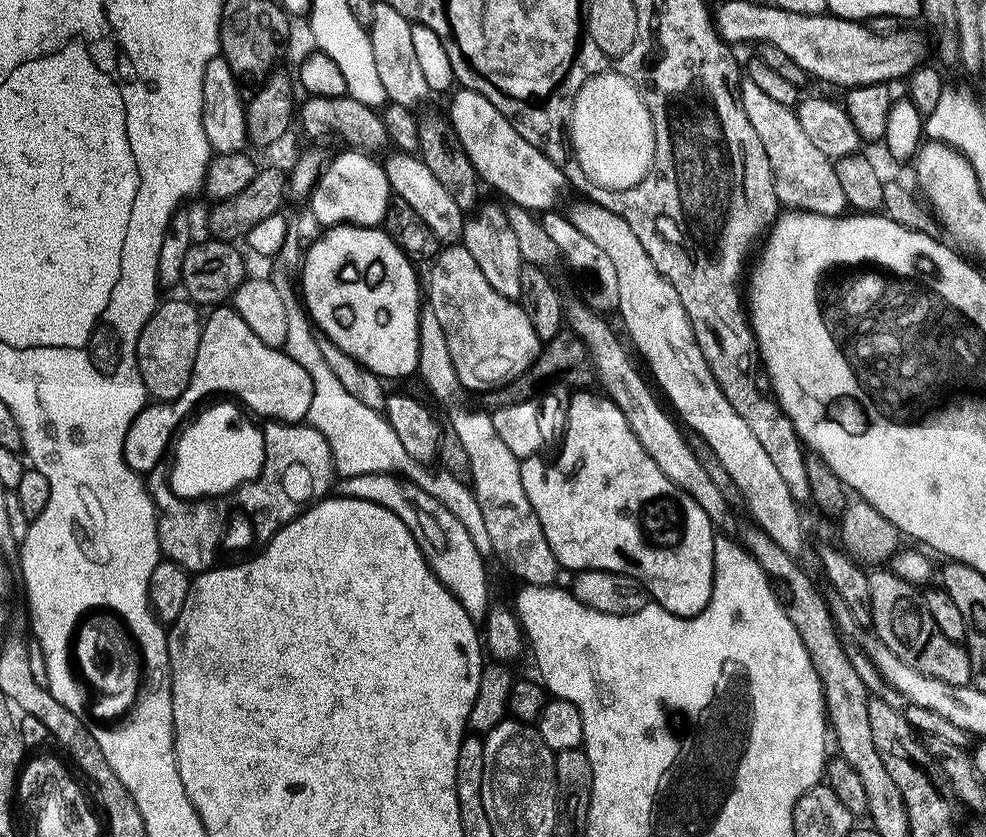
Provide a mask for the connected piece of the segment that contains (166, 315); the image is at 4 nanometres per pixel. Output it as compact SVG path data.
M187 299L161 303L138 342L138 366L149 397L161 404L175 403L186 393L198 361L205 321L201 309Z

